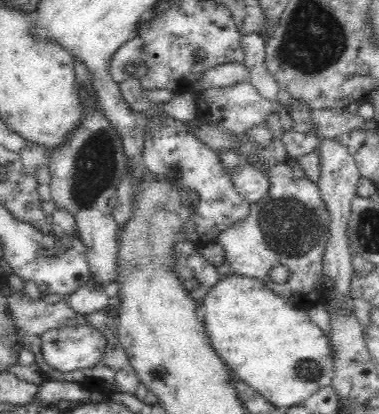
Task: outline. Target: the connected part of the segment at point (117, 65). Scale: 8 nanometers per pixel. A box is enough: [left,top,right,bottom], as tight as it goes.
[110,36,147,84]

